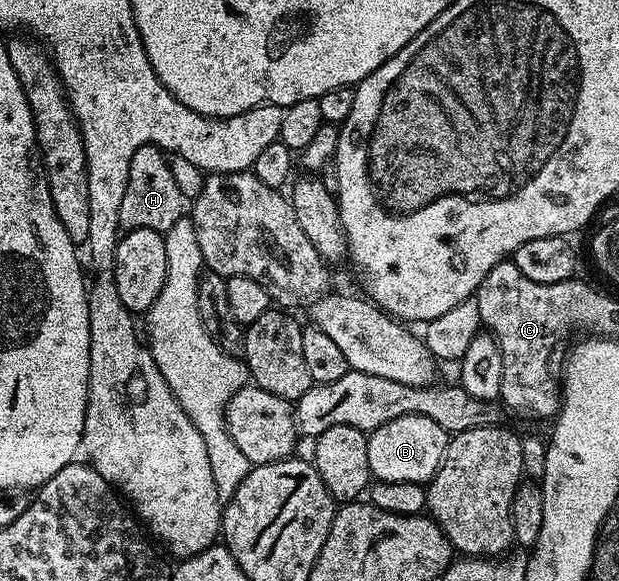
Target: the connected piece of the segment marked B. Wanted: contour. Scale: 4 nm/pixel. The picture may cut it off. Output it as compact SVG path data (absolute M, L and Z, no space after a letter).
M396 416L396 420L388 420L388 424L380 424L380 428L369 431L368 468L371 479L380 482L407 482L408 484L429 483L440 468L442 457L449 444L451 435L447 434L436 420L428 420L428 416Z

